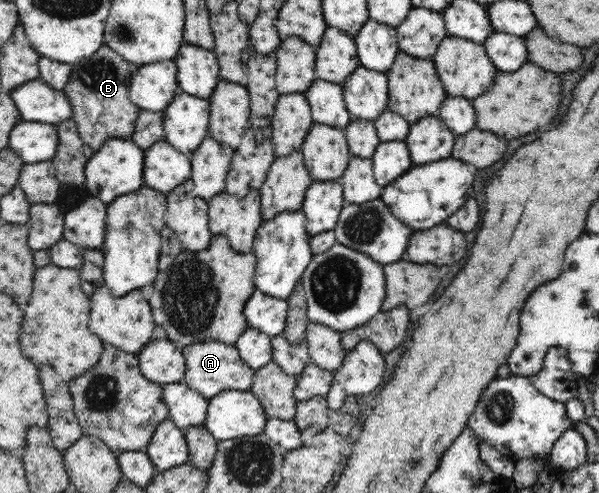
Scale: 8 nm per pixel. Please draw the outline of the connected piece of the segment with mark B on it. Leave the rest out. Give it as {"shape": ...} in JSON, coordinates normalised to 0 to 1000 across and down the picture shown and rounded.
{"shape":[[[172,91],[157,112],[122,130],[117,164],[107,189],[122,221],[122,243],[130,252],[134,280],[162,308],[182,282],[217,282],[227,262],[227,243],[237,225],[215,199],[215,160],[225,132]]]}

